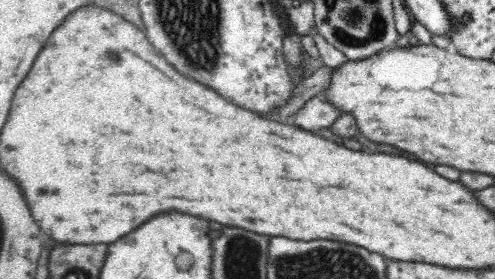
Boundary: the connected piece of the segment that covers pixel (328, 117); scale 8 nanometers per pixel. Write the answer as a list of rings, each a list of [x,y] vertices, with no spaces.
[[[316,95],[293,115],[293,125],[316,133],[330,127],[339,116],[338,108]]]

